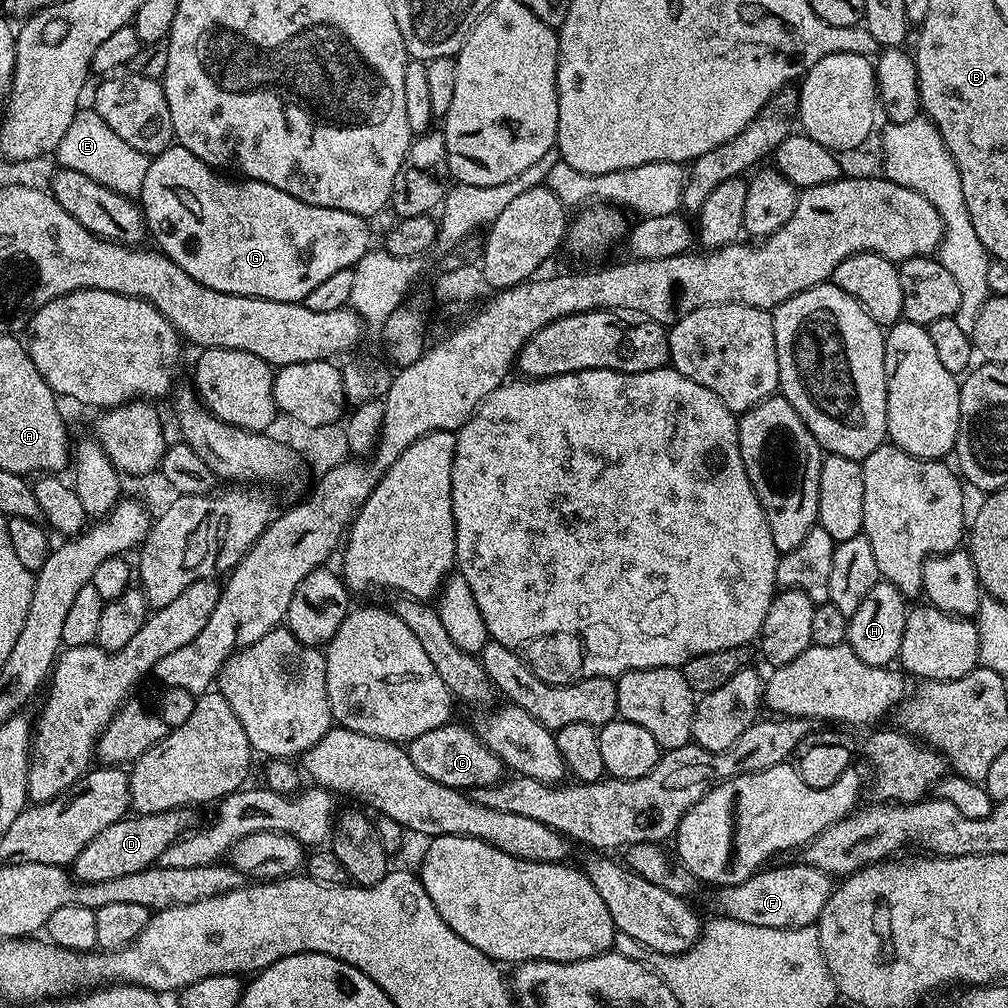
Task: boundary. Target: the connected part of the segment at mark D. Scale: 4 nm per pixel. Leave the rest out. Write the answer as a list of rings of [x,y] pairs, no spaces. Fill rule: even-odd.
[[[191,807],[171,808],[168,812],[155,812],[149,816],[136,814],[132,816],[133,820],[125,818],[114,822],[92,839],[75,859],[73,877],[81,883],[93,884],[123,878],[126,874],[153,867],[161,854],[193,827],[192,812]]]

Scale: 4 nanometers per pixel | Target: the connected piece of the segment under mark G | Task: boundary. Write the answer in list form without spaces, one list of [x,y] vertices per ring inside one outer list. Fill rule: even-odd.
[[[173,143],[160,153],[158,162],[150,164],[138,197],[147,231],[151,239],[152,236],[156,239],[155,247],[182,266],[190,278],[202,282],[202,286],[210,286],[210,290],[299,304],[325,278],[338,274],[338,270],[355,268],[373,247],[365,217],[307,204],[266,182],[247,178],[223,180],[220,176],[223,175],[211,164],[190,154],[181,144]]]

